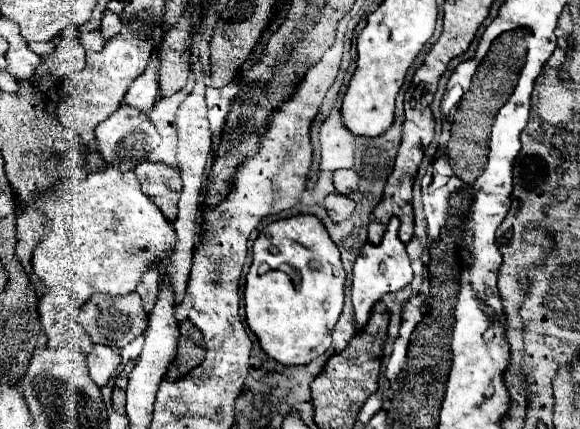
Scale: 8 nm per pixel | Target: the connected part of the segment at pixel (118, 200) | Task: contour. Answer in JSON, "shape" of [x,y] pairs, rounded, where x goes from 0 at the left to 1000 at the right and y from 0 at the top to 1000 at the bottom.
{"shape":[[[190,387],[183,401],[152,406],[148,420],[103,420],[90,443],[83,443],[83,462],[76,471],[62,471],[66,490],[76,490],[86,513],[86,536],[79,555],[62,573],[55,592],[59,641],[76,657],[83,681],[67,692],[67,734],[83,737],[103,723],[131,723],[124,741],[134,737],[138,713],[162,685],[179,681],[193,690],[214,690],[234,676],[245,639],[262,620],[269,601],[283,606],[297,597],[303,573],[303,541],[297,522],[283,508],[283,499],[262,476],[262,466],[241,443],[238,415],[228,396],[207,401],[200,387]]]}

